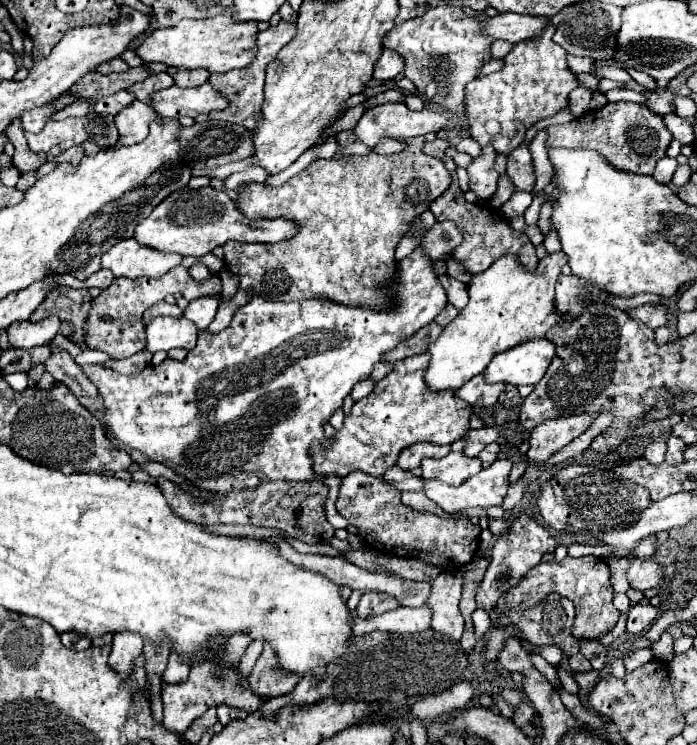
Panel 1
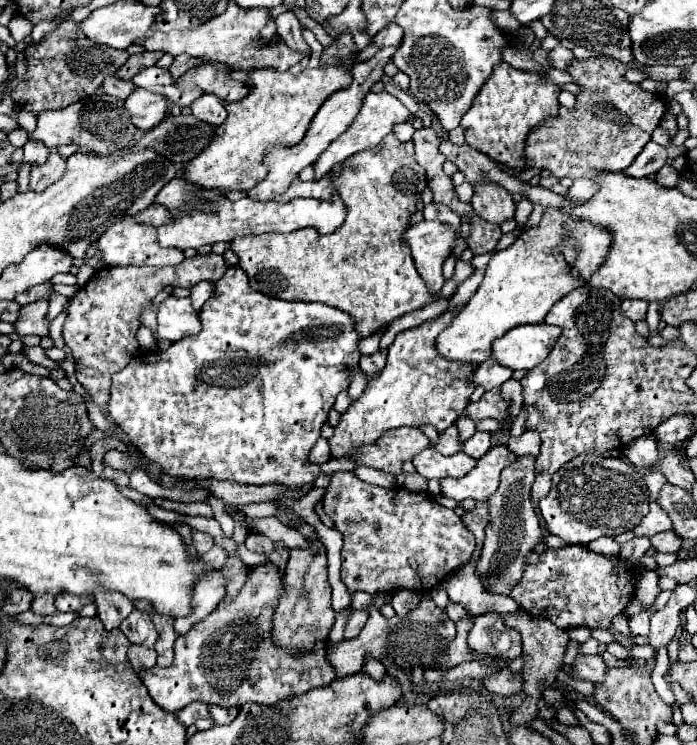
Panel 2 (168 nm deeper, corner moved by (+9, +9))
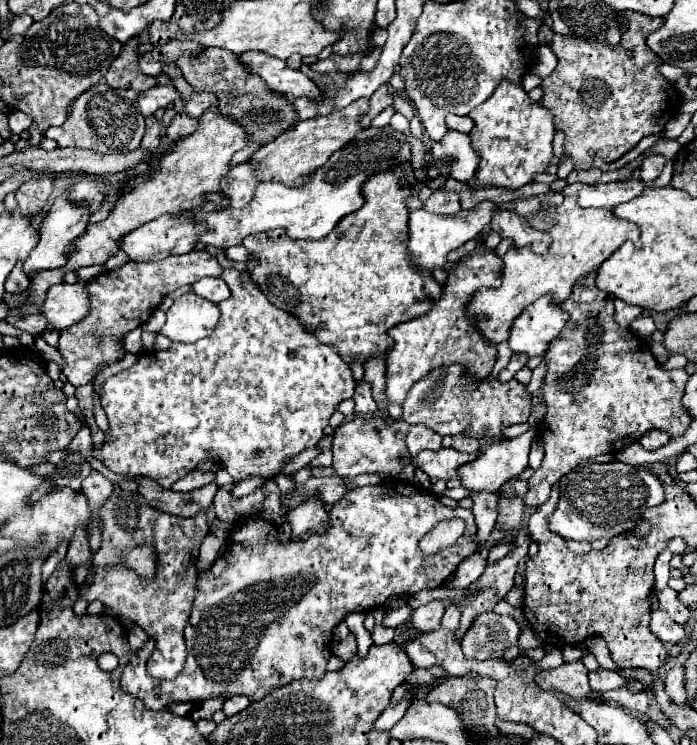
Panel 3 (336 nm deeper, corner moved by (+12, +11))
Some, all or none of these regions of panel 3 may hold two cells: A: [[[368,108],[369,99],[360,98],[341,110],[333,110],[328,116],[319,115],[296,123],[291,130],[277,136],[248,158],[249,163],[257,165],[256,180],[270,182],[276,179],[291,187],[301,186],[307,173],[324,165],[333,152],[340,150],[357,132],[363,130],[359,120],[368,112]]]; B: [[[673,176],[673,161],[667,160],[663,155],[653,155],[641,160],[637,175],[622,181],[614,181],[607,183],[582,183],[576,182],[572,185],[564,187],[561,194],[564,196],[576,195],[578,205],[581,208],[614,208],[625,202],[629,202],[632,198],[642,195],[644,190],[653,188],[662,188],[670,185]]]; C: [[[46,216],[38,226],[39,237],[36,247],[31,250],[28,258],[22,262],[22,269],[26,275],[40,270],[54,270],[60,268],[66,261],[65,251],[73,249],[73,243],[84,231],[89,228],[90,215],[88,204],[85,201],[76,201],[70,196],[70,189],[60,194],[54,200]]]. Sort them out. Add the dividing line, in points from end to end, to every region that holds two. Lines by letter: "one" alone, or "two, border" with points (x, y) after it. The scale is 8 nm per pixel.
A: one
B: two, border (667, 160), (659, 174), (649, 181), (645, 181), (636, 175)
C: one

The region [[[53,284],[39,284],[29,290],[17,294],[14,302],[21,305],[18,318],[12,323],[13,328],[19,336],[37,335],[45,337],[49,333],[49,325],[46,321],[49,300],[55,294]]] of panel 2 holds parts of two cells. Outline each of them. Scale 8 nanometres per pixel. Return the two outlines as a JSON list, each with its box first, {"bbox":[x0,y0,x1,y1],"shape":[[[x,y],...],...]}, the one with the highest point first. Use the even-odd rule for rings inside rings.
[{"bbox":[14,283,55,307],"shape":[[[43,283],[30,288],[25,292],[17,294],[14,302],[18,302],[18,304],[23,307],[27,306],[27,304],[31,304],[34,301],[51,301],[51,296],[53,296],[55,293],[53,284]]]},{"bbox":[12,301,49,337],"shape":[[[34,301],[18,311],[18,318],[12,323],[19,336],[37,335],[45,337],[49,333],[49,325],[46,321],[49,301]]]}]

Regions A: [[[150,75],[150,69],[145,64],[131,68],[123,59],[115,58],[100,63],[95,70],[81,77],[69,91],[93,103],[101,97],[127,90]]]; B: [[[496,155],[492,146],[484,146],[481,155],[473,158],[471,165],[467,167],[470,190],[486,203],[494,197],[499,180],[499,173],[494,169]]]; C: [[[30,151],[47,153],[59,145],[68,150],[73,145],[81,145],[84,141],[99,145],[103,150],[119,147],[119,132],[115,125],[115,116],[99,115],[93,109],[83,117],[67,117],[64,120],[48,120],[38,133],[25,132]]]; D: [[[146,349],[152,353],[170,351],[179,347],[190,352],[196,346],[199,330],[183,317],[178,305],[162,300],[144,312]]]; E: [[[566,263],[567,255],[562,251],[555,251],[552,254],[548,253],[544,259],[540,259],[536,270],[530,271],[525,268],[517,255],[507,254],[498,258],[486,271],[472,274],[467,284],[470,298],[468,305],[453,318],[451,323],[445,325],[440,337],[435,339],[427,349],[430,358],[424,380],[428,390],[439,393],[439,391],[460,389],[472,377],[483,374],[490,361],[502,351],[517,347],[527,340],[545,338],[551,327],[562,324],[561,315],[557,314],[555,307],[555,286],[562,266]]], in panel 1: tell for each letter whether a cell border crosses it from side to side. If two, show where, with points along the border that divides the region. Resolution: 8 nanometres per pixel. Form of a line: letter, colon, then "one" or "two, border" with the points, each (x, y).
A: two, border (130, 68), (107, 74), (101, 74), (95, 70)
B: one
C: one
D: two, border (182, 316), (158, 315), (145, 324)
E: one

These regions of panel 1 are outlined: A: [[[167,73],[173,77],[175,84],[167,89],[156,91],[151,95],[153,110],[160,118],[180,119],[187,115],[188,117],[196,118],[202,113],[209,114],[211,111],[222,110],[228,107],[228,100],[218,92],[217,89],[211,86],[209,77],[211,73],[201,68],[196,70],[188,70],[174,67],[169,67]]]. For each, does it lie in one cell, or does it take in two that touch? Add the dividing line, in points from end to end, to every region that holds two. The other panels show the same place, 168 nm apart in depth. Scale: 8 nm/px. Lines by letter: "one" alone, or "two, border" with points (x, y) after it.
A: two, border (208, 82), (190, 87), (180, 87), (175, 84)

